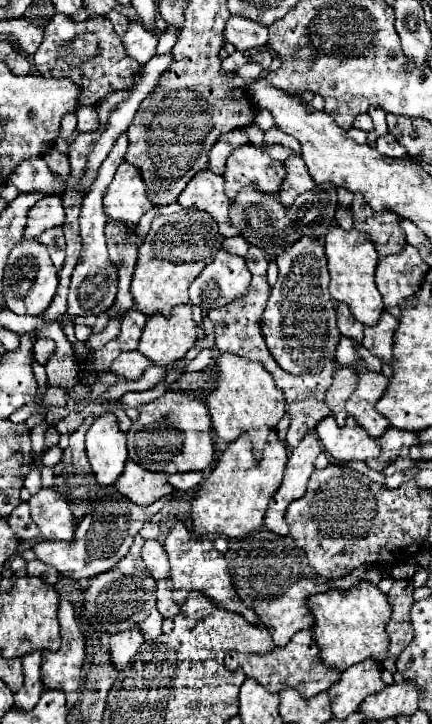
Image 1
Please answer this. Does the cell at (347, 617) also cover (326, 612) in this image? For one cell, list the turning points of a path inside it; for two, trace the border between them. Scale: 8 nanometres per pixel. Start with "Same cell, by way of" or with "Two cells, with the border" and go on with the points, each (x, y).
Same cell, by way of (336, 618)

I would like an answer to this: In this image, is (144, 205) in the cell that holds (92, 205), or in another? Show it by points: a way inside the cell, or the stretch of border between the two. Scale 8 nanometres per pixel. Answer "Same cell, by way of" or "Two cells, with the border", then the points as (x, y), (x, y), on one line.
Two cells, with the border (107, 224), (107, 217), (102, 203), (104, 191), (106, 191), (106, 187), (114, 178), (120, 163), (124, 162)

